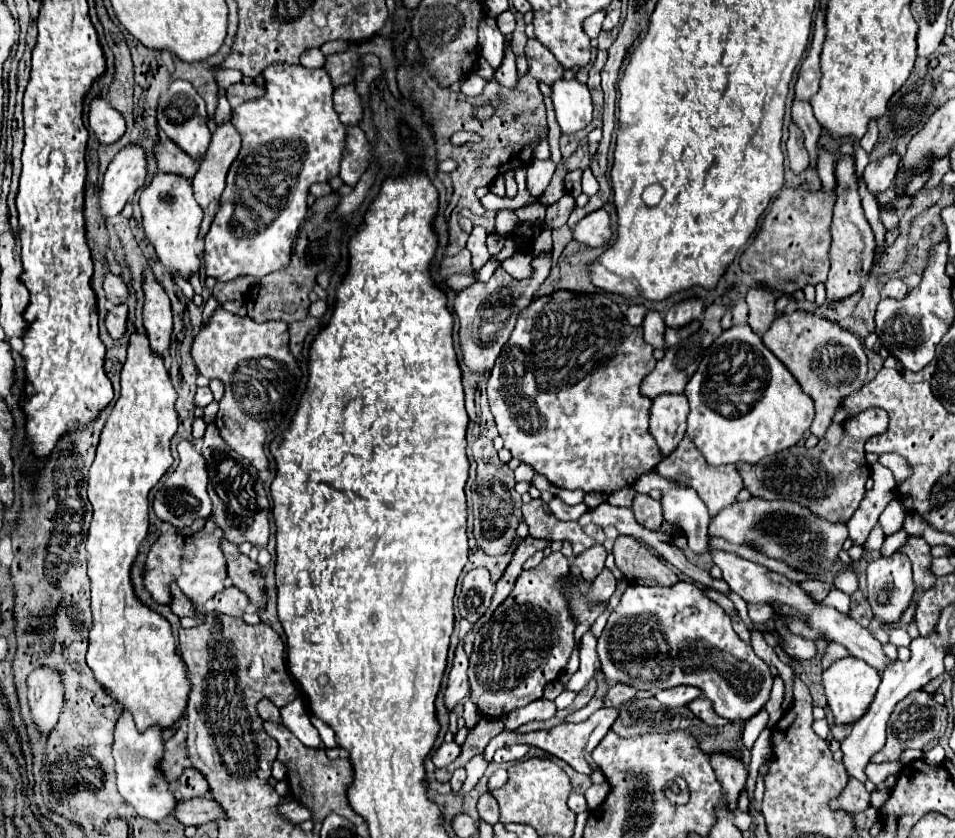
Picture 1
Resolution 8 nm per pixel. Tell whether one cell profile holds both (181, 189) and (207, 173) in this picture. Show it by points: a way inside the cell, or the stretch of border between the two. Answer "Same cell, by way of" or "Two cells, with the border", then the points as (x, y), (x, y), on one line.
Two cells, with the border (191, 182), (194, 197), (196, 198), (198, 205), (200, 205), (200, 207), (203, 209), (203, 219), (200, 225), (199, 236), (201, 240)

